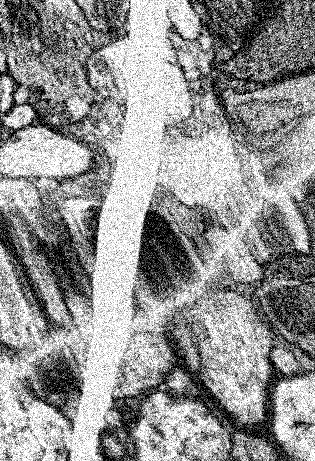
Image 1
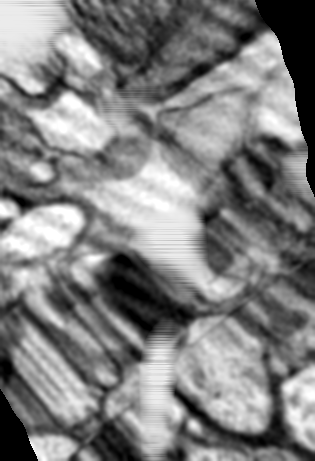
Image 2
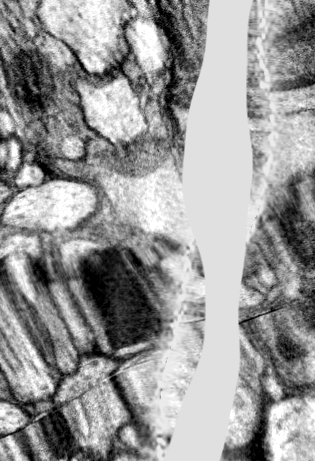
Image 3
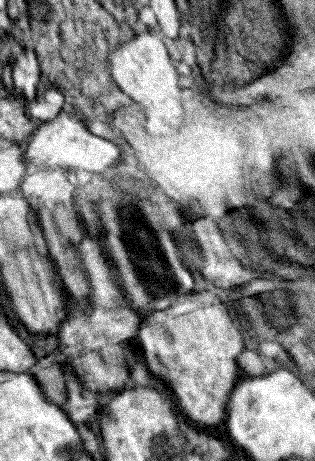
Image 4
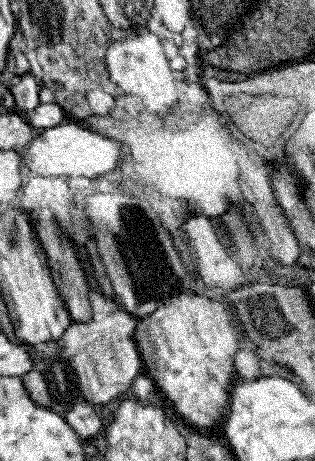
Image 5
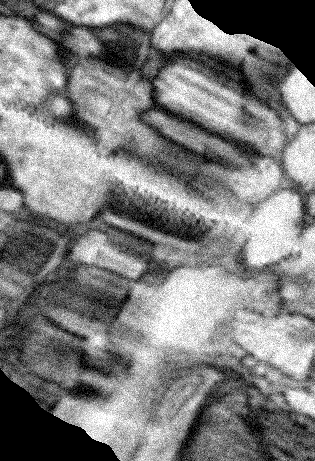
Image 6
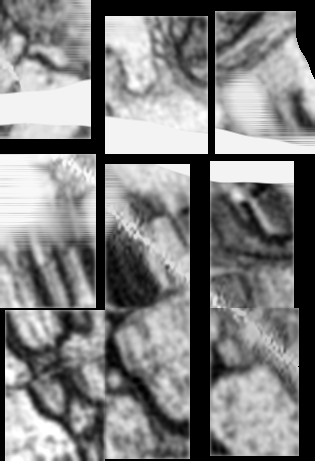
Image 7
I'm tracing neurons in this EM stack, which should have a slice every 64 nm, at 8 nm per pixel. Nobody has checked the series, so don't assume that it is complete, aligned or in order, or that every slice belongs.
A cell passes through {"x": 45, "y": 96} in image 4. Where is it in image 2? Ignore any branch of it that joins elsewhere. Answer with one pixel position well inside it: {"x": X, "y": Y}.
{"x": 5, "y": 208}

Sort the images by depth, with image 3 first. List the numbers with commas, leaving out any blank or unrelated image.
3, 2, 5, 1, 6, 7, 4

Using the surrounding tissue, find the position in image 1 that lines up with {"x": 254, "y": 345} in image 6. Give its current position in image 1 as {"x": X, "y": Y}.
{"x": 181, "y": 96}

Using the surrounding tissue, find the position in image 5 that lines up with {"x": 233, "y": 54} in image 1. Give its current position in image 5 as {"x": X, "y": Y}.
{"x": 214, "y": 46}

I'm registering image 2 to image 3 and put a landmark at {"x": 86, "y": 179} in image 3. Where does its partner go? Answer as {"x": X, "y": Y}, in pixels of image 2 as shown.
{"x": 65, "y": 197}

